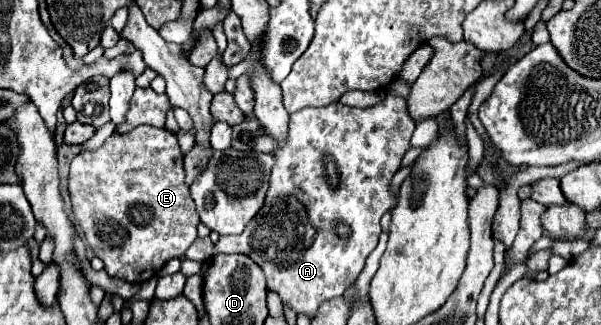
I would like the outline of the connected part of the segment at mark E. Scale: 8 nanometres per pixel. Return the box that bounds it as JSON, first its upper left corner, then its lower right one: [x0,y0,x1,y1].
[68,125,200,283]

